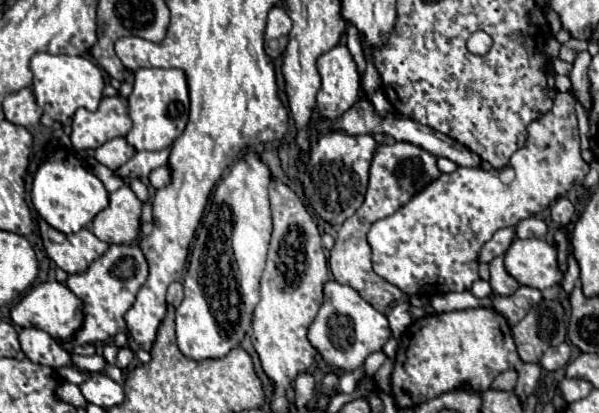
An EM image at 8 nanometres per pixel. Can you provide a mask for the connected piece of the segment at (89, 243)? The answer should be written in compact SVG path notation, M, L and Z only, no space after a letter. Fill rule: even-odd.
M39 219L39 229L47 255L69 275L85 273L87 267L109 249L105 241L91 233L91 229L81 229L79 233L65 235L47 225L43 219Z

